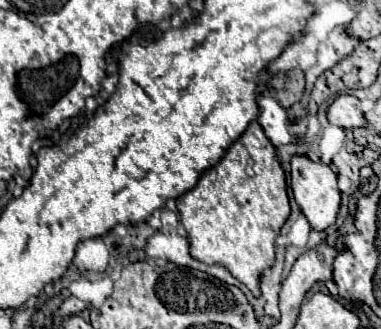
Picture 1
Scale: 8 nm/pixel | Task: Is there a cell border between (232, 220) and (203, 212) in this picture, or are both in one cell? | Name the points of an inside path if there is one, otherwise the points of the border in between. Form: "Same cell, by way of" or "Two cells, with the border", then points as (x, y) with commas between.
Same cell, by way of (214, 221)

